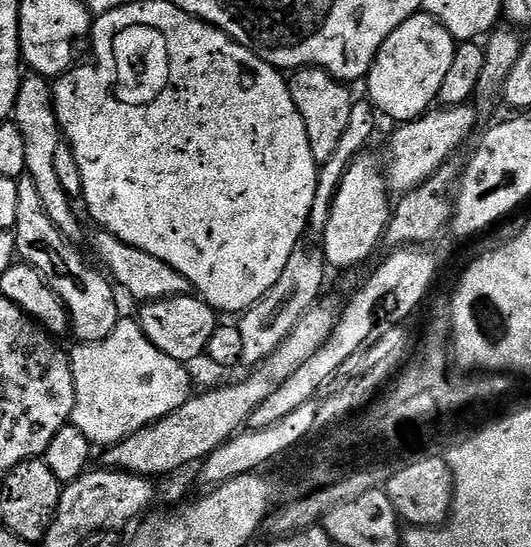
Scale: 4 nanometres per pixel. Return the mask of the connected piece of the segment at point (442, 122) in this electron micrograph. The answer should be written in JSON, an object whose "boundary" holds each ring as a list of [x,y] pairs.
{"boundary":[[[468,104],[433,108],[420,118],[399,123],[388,142],[388,160],[386,158],[388,190],[392,192],[397,190],[397,195],[400,196],[409,194],[445,165],[451,159],[448,157],[467,140],[476,124],[476,114],[472,108]]]}

